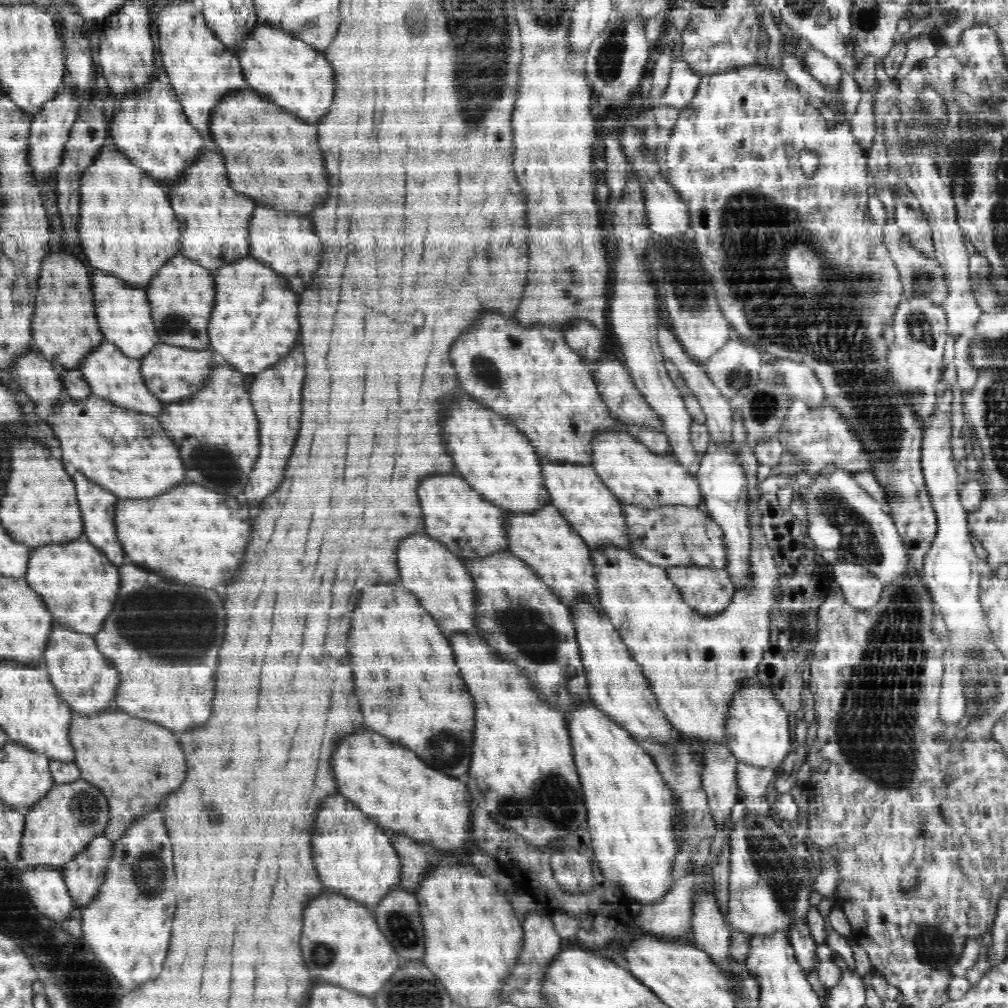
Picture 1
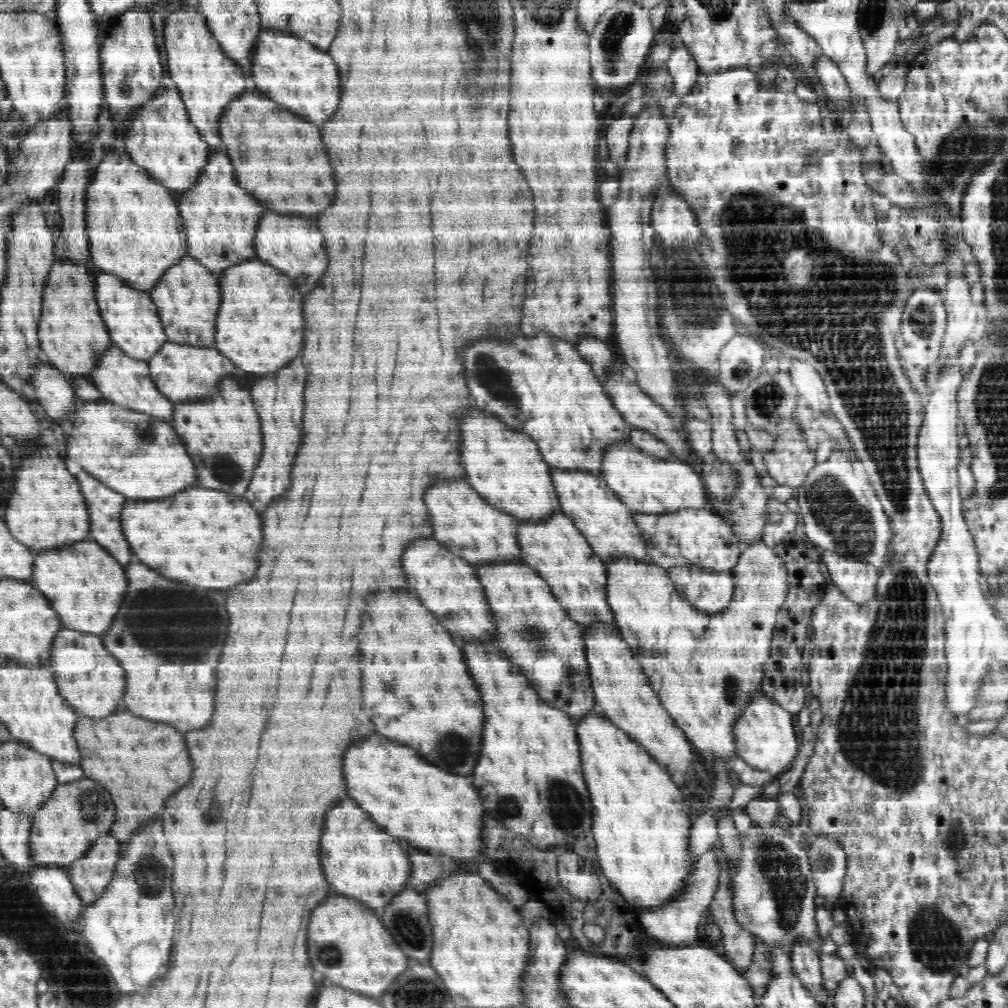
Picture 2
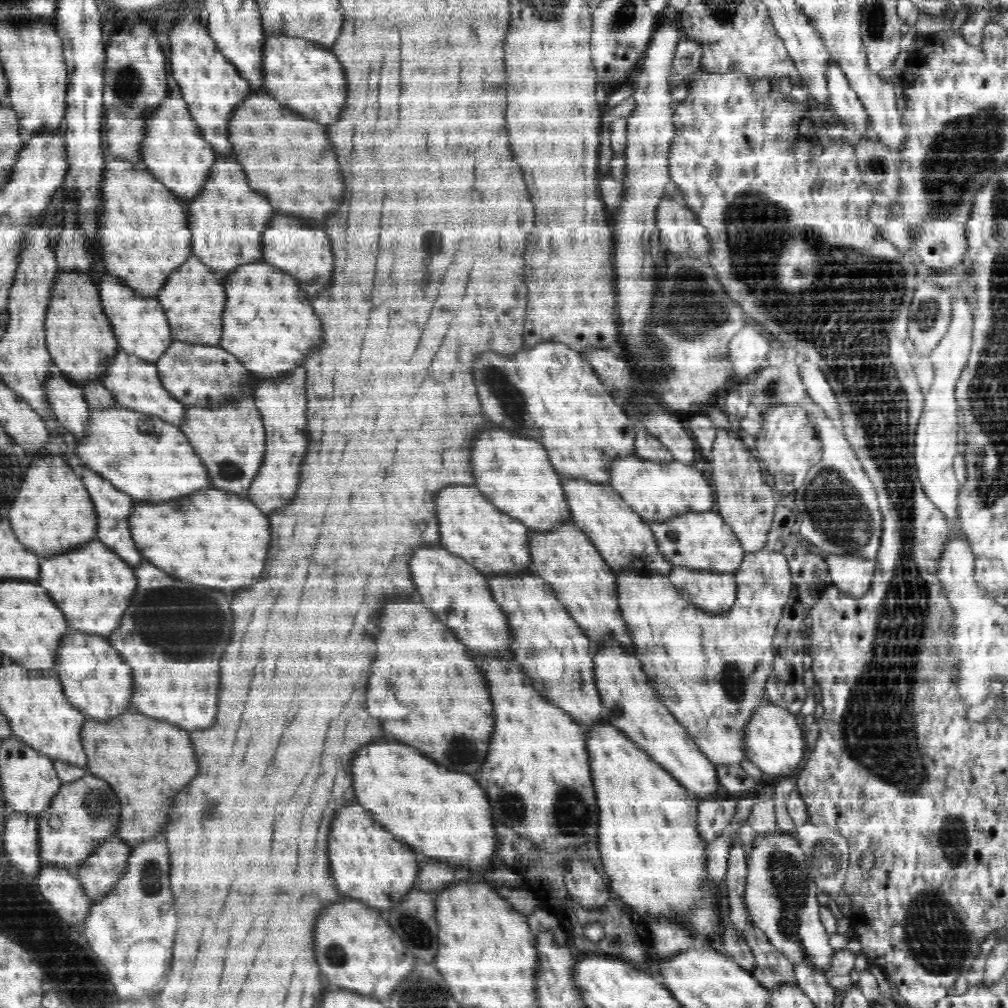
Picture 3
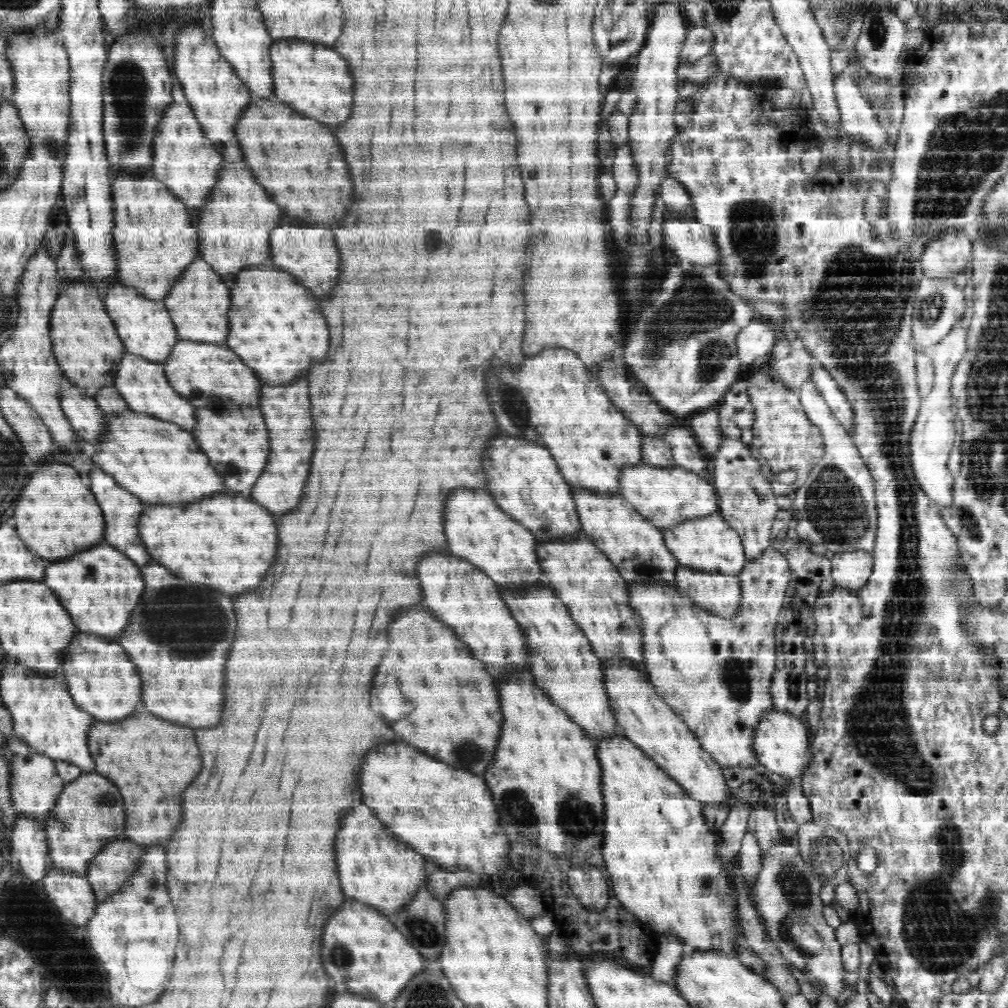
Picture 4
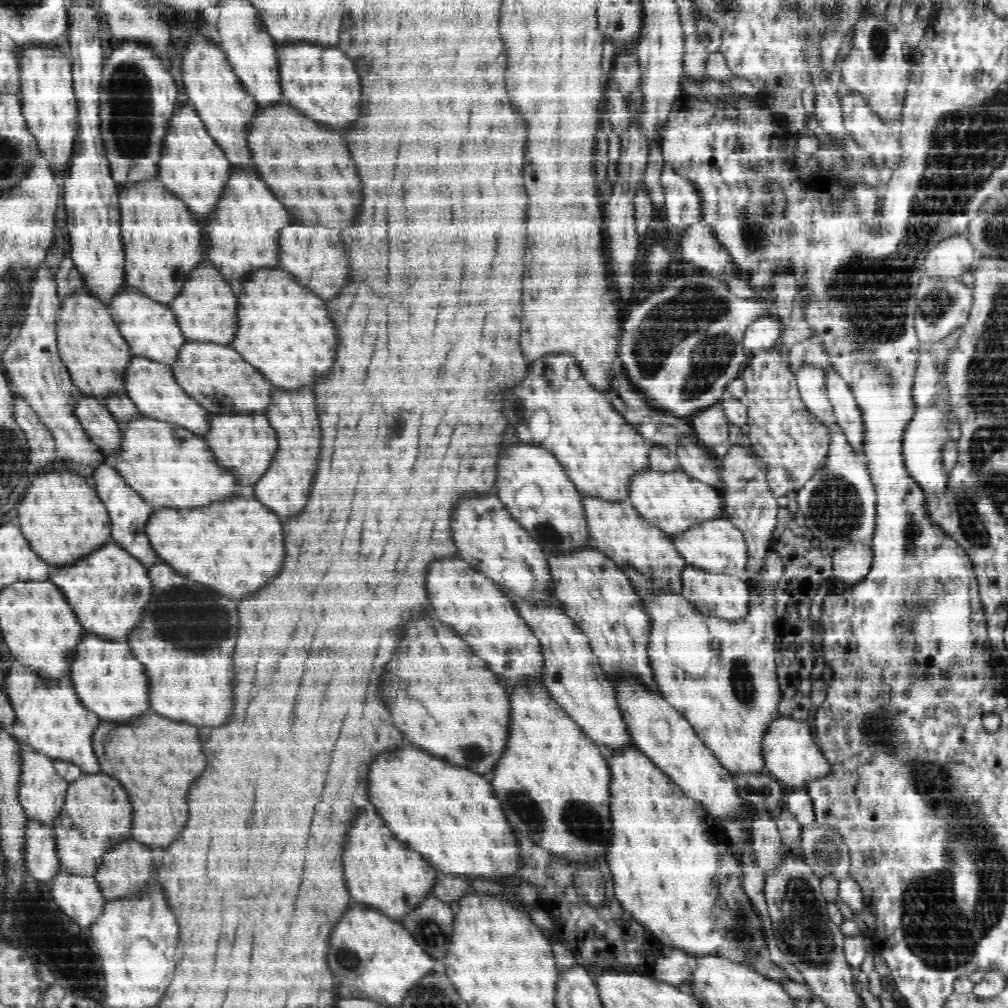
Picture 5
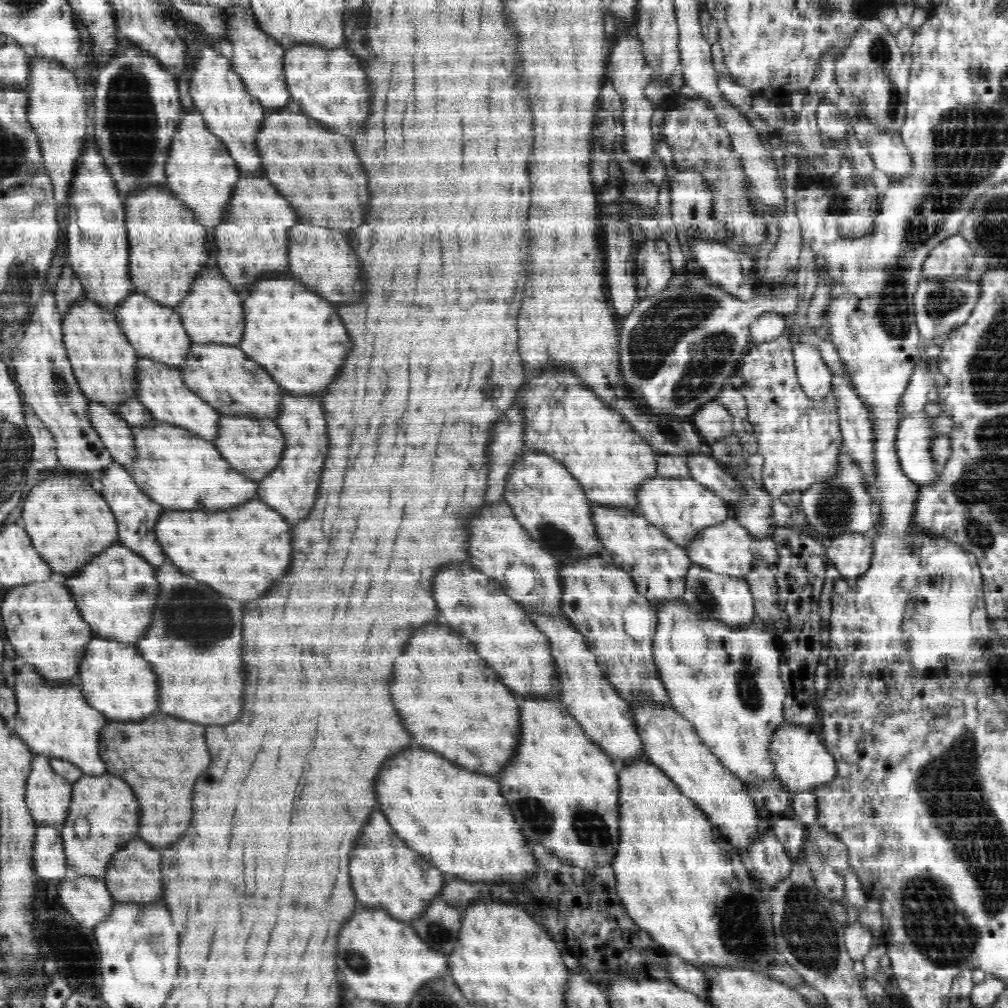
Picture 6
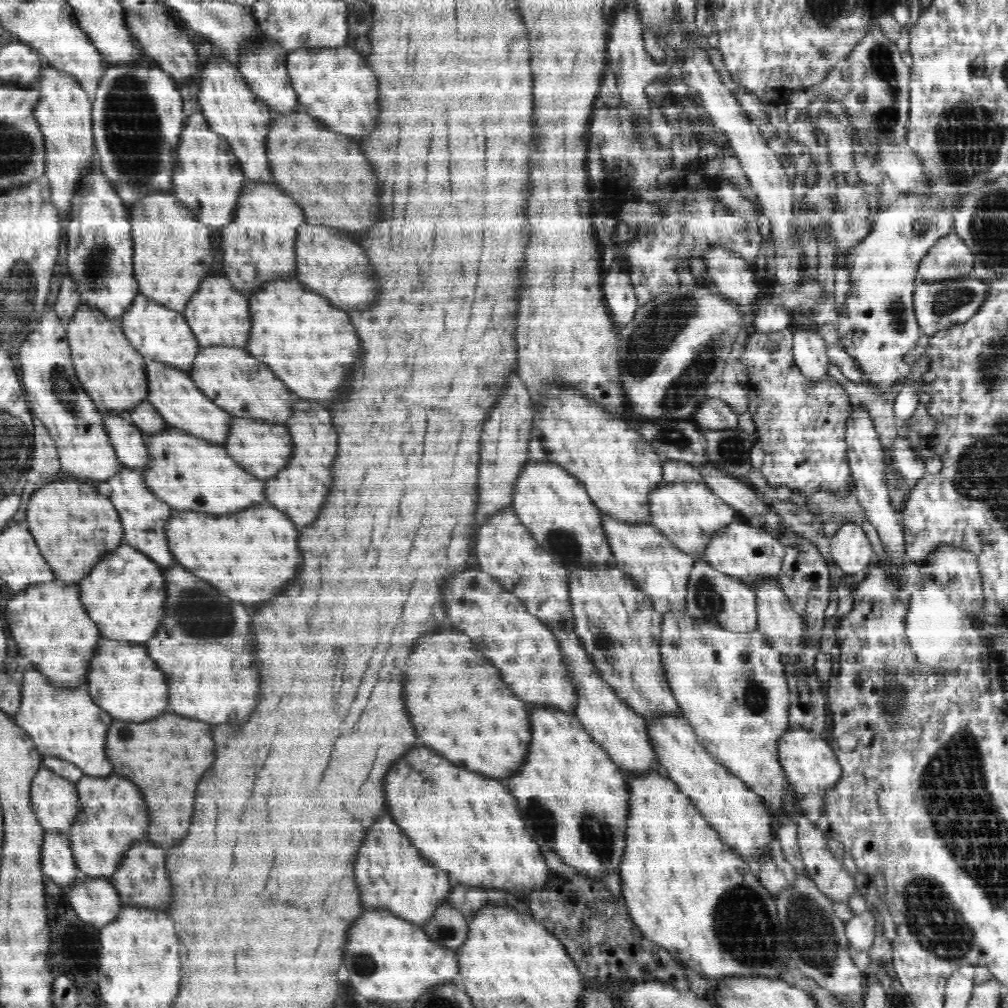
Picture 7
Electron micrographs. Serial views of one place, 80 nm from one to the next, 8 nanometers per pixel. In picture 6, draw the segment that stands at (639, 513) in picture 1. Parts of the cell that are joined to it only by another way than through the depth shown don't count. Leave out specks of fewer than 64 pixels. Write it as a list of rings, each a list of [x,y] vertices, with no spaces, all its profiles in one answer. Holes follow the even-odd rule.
[[[728,518],[724,524],[716,524],[716,528],[710,528],[708,532],[700,531],[692,544],[685,548],[687,555],[691,557],[693,564],[699,564],[721,575],[744,578],[750,574],[758,562],[768,563],[768,566],[776,567],[779,562],[778,544],[774,535],[764,536],[762,540],[755,540],[750,536],[746,528],[734,518]]]

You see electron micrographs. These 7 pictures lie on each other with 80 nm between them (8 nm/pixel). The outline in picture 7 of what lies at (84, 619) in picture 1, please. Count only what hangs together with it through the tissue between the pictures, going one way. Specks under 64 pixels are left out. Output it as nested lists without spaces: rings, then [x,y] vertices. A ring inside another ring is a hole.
[[[119,546],[112,551],[112,556],[104,560],[104,564],[96,564],[90,576],[76,584],[80,584],[82,603],[92,620],[98,625],[104,638],[110,640],[126,640],[134,644],[145,644],[158,632],[164,616],[166,616],[166,596],[164,590],[166,577],[163,567],[156,564],[146,553],[133,546]]]

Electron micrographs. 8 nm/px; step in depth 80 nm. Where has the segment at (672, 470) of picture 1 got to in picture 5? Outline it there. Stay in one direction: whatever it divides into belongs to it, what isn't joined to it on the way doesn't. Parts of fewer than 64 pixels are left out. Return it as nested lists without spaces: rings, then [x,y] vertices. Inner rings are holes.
[[[648,470],[636,474],[630,484],[632,506],[650,523],[672,536],[705,520],[724,516],[723,499],[720,491],[683,471],[658,472]]]

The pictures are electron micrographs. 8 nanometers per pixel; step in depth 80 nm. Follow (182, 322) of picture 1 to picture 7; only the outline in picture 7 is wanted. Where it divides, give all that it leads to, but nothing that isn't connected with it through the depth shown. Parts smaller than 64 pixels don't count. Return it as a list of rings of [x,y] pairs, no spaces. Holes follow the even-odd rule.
[[[210,276],[212,280],[203,280],[199,288],[200,296],[192,298],[183,308],[182,313],[195,333],[199,346],[203,347],[238,347],[247,346],[250,336],[250,312],[248,312],[248,298],[240,292],[232,290],[232,284],[224,276]]]

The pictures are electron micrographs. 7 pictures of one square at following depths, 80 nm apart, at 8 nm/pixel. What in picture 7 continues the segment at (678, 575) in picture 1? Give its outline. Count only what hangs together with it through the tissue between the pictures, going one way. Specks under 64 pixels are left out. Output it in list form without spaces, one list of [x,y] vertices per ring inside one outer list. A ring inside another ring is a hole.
[[[698,560],[689,576],[687,611],[699,621],[721,626],[730,632],[750,634],[758,626],[757,596],[753,587]]]

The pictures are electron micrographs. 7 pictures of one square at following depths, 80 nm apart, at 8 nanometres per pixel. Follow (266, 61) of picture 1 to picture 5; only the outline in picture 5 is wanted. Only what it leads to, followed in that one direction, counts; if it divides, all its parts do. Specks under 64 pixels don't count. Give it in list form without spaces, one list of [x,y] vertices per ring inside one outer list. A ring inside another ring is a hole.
[[[314,43],[278,44],[282,104],[293,107],[327,128],[340,126],[343,133],[360,114],[360,78],[342,50]],[[352,84],[352,86],[350,86]]]

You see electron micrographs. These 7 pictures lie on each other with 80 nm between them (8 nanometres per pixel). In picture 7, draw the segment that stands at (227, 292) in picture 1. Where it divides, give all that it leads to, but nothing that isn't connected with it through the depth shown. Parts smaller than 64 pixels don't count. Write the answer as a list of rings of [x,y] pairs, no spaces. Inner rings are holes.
[[[296,279],[279,280],[280,284],[268,284],[268,288],[260,288],[252,300],[252,344],[247,344],[248,352],[268,364],[304,400],[320,400],[330,402],[340,394],[340,386],[352,370],[352,364],[360,358],[360,344],[354,326],[350,324],[346,312],[332,308],[328,300],[318,296],[312,290],[304,290],[304,286]]]

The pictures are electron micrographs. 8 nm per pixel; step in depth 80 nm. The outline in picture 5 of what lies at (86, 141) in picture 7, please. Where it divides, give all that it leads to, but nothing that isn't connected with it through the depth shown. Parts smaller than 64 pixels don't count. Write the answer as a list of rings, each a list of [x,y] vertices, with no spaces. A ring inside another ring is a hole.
[[[22,46],[18,49],[19,68],[22,86],[19,88],[19,95],[22,96],[22,111],[27,127],[35,136],[40,152],[50,171],[58,180],[64,179],[71,168],[71,159],[74,154],[76,138],[80,128],[78,125],[79,103],[77,102],[72,76],[72,65],[69,55],[59,50],[43,50],[40,46]]]

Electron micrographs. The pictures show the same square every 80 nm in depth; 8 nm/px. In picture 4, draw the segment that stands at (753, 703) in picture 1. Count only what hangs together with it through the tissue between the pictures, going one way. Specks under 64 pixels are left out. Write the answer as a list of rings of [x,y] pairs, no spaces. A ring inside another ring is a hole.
[[[774,709],[756,725],[752,750],[756,754],[757,762],[764,769],[786,778],[788,782],[793,782],[801,779],[806,774],[806,768],[810,766],[810,746],[808,728],[802,718]]]

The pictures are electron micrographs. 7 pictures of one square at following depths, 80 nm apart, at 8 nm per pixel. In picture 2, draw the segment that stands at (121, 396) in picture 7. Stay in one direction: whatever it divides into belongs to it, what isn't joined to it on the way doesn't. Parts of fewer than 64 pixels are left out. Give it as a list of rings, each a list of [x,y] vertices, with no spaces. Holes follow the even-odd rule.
[[[56,260],[48,273],[48,288],[39,318],[39,343],[50,362],[68,376],[88,376],[98,367],[99,358],[110,348],[111,336],[102,320],[96,298],[95,282],[84,265]]]

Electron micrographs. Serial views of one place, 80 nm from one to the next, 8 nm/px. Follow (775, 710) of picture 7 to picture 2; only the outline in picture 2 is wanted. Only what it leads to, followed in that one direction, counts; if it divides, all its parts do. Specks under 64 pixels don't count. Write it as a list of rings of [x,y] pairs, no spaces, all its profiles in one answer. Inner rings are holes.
[[[764,539],[754,540],[748,546],[743,546],[741,555],[739,556],[737,565],[733,568],[735,583],[737,588],[734,591],[731,603],[719,613],[709,615],[708,613],[700,612],[684,598],[675,587],[672,579],[667,573],[667,569],[660,568],[658,565],[650,563],[641,563],[638,560],[628,558],[618,558],[603,561],[607,569],[607,603],[611,607],[612,614],[615,616],[615,626],[617,626],[622,639],[632,650],[636,661],[641,664],[644,675],[648,678],[649,684],[658,695],[660,703],[663,708],[670,714],[672,720],[684,731],[687,739],[691,741],[691,746],[698,752],[701,760],[712,762],[716,759],[732,760],[735,756],[735,734],[733,733],[733,726],[736,720],[740,718],[740,714],[747,710],[748,702],[751,696],[756,693],[764,693],[760,686],[762,686],[762,678],[764,678],[764,664],[770,660],[770,646],[772,636],[774,636],[774,626],[778,619],[779,610],[783,607],[784,601],[788,594],[788,579],[787,567],[785,562],[776,556],[776,553],[766,545]]]

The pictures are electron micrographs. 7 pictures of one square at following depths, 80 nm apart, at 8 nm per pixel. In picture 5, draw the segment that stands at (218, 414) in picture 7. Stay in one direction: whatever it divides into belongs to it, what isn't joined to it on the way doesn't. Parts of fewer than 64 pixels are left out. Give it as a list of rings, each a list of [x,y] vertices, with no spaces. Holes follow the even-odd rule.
[[[133,357],[127,368],[125,384],[124,394],[133,400],[133,403],[139,408],[141,416],[177,424],[178,427],[187,428],[197,436],[206,436],[210,432],[211,414],[194,397],[188,396],[188,393],[184,392],[175,379],[171,365],[146,357]]]

